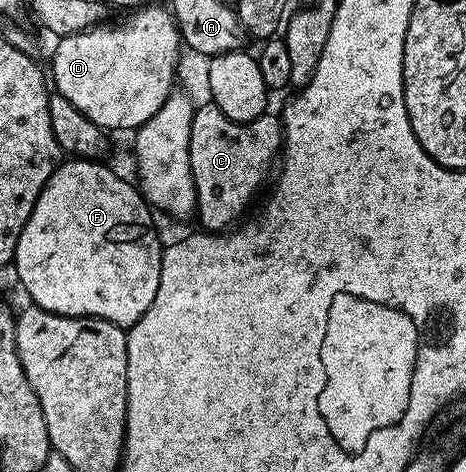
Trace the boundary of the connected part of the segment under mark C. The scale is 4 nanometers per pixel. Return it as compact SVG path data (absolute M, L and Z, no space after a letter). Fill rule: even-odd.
M216 105L200 106L194 111L188 157L192 180L195 181L196 219L203 231L229 231L239 221L237 218L253 204L258 189L265 184L270 174L270 165L273 162L275 165L279 157L281 133L250 134L250 130L249 125L224 116L224 112L220 112Z

